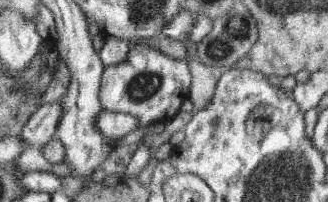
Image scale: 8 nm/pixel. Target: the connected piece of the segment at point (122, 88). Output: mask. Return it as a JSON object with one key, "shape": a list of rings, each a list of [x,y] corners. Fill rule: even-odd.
{"shape":[[[138,45],[131,49],[126,61],[116,66],[108,66],[104,71],[99,97],[105,110],[135,116],[139,120],[140,127],[148,127],[172,121],[180,112],[182,103],[189,99],[190,87],[192,87],[192,71],[188,61],[172,59],[152,47]]]}

